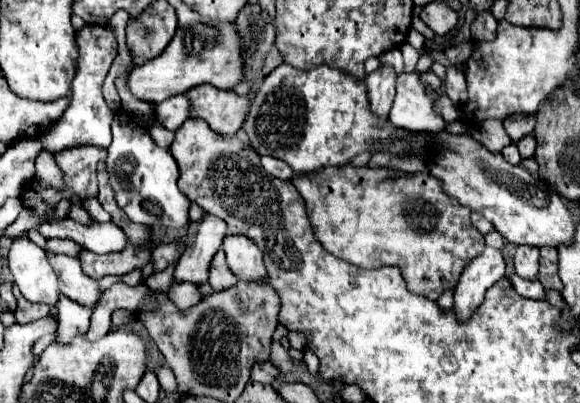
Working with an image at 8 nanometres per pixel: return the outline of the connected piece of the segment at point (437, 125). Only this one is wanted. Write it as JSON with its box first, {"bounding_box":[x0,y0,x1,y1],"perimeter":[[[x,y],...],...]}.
{"bounding_box":[389,74,445,132],"perimeter":[[[397,74],[397,94],[393,102],[393,118],[389,114],[389,122],[393,122],[395,128],[409,132],[441,132],[445,130],[445,122],[433,112],[433,102],[435,94],[429,96],[425,92],[425,86],[419,82],[419,74]]]}

